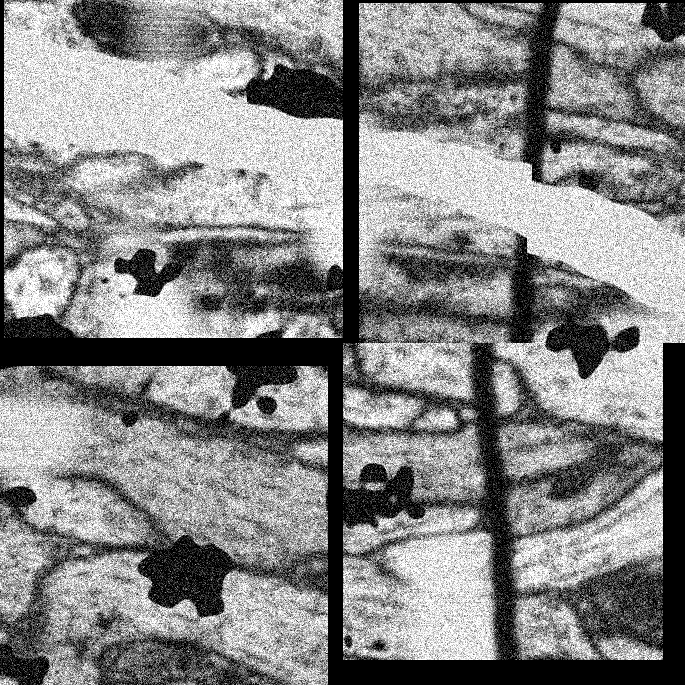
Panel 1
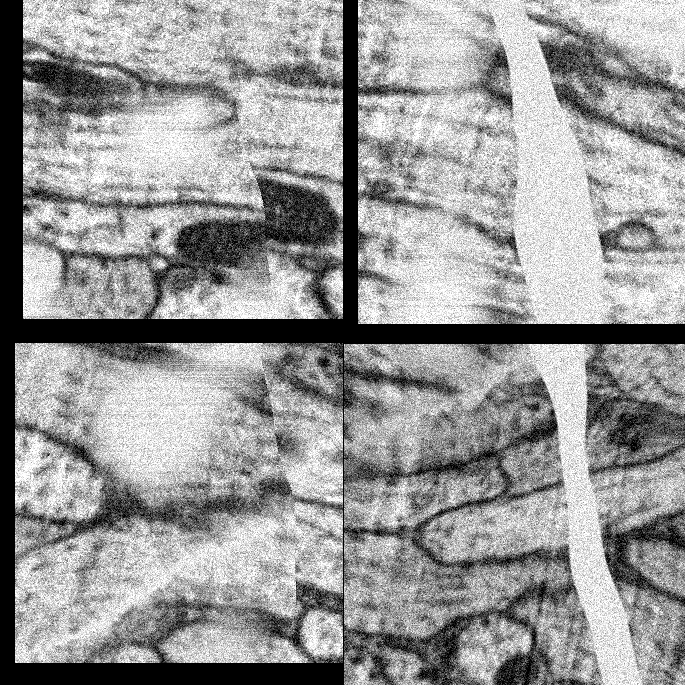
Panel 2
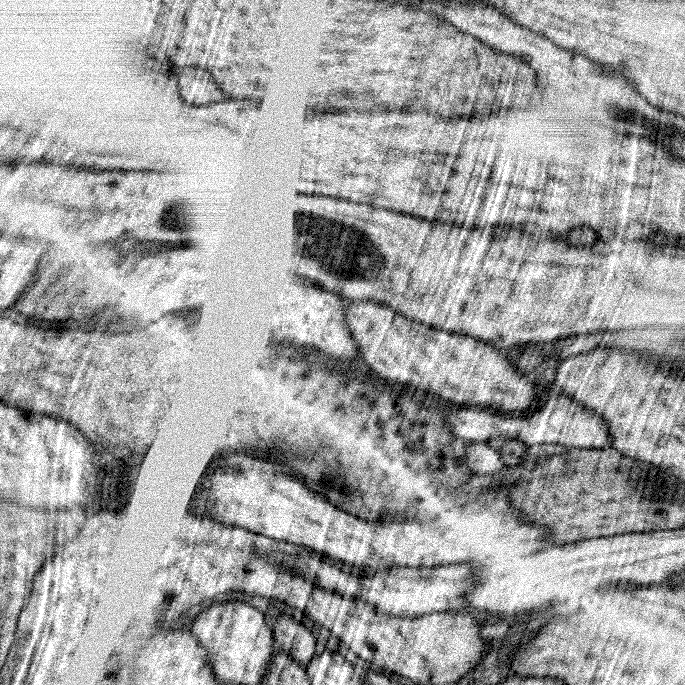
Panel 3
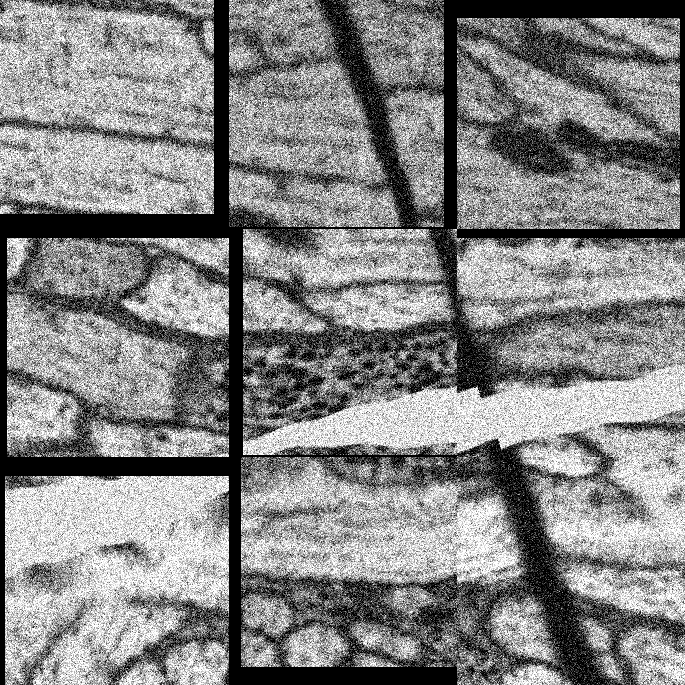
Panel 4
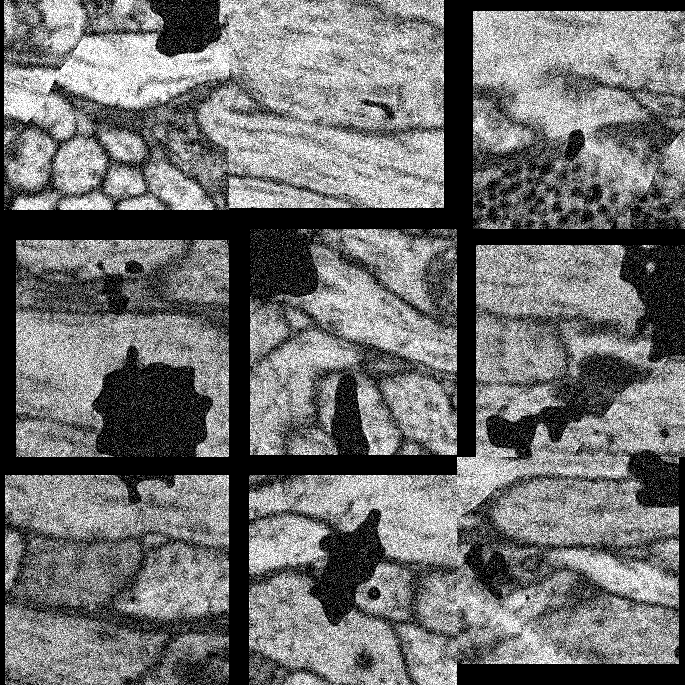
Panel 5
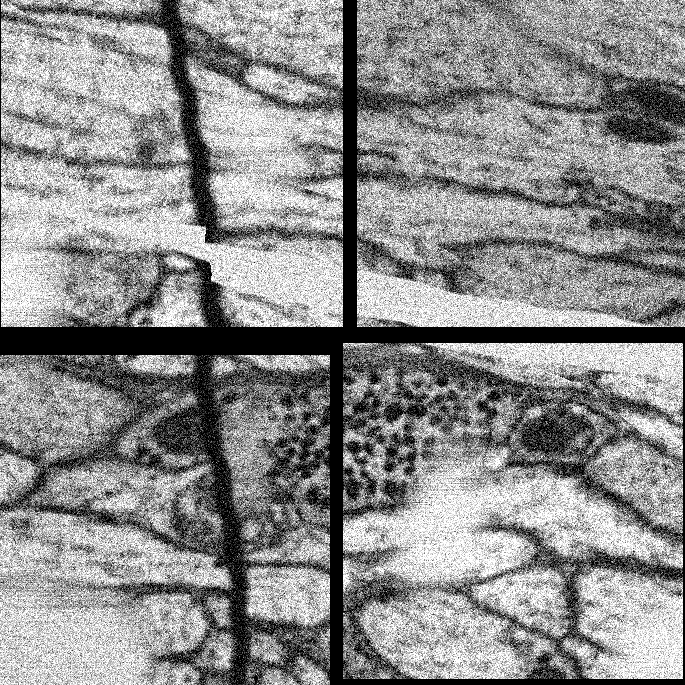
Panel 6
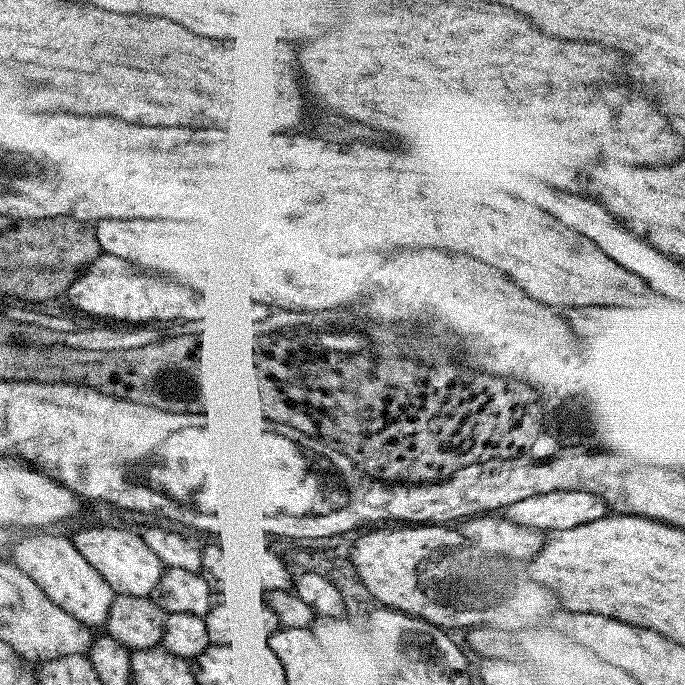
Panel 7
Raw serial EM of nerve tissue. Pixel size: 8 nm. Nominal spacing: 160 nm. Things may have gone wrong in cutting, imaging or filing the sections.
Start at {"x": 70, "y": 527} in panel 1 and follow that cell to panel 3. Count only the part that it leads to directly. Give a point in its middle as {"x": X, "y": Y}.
{"x": 17, "y": 457}

